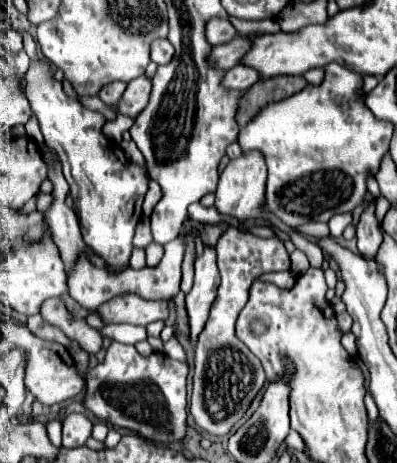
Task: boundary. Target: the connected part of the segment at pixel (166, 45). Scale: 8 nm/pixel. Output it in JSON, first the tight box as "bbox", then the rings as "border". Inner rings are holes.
{"bbox":[150,38,174,64],"border":[[[160,38],[160,40],[152,42],[152,52],[150,52],[152,62],[168,64],[172,60],[172,56],[174,56],[174,48],[172,48],[172,44],[166,38]]]}

